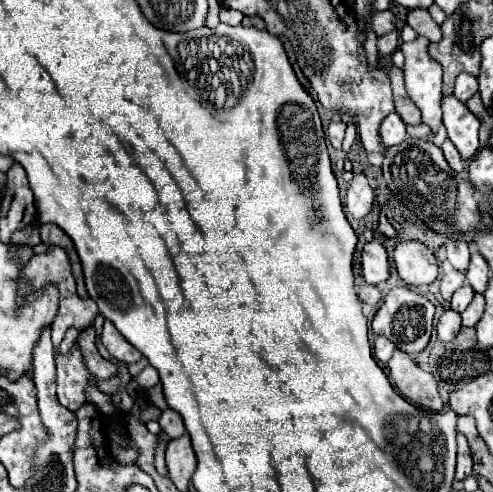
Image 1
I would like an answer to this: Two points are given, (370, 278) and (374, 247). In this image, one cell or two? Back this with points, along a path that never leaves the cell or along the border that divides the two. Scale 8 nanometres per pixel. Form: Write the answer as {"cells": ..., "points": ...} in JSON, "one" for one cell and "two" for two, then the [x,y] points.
{"cells":"one","points":[[377,277]]}

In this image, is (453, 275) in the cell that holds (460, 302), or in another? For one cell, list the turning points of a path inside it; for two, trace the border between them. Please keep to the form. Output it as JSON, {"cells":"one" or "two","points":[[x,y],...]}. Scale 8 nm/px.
{"cells":"two","points":[[448,303],[450,299],[453,297],[455,290],[457,290],[457,288],[460,288],[466,281]]}

